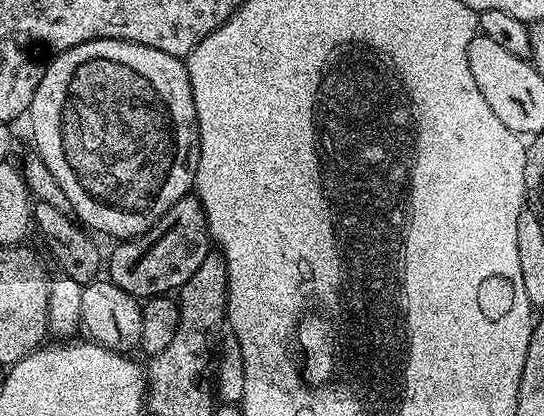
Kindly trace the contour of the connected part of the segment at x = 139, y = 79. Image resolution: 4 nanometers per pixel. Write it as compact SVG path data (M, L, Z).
M98 39L87 41L78 47L70 47L64 53L59 53L48 65L48 70L42 75L42 83L38 83L38 91L34 91L34 99L30 110L32 117L32 137L36 140L36 149L44 160L50 176L56 180L58 188L64 192L66 200L72 204L71 212L75 220L87 227L93 234L105 233L112 239L127 239L141 237L178 199L189 196L196 183L196 168L200 154L200 128L194 107L194 91L190 87L188 66L174 55L166 55L166 51L158 51L154 47L146 47L129 41L118 39Z

